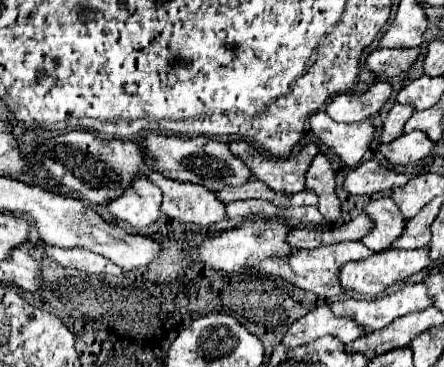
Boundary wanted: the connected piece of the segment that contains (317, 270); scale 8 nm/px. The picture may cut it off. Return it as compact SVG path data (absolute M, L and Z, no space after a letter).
M343 241L339 245L327 245L327 247L317 247L317 249L303 249L297 251L295 257L287 257L287 261L265 261L263 265L257 265L257 271L277 275L289 283L293 283L299 289L313 291L317 297L337 297L341 293L347 293L341 283L339 283L339 271L345 263L349 261L363 261L371 255L371 249L367 249L361 241Z

